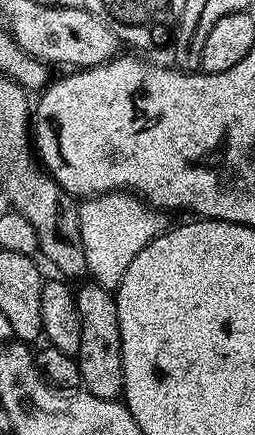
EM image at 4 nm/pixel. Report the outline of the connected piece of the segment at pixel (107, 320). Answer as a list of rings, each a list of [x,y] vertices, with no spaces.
[[[84,282],[79,284],[81,287],[75,288],[78,317],[82,321],[82,345],[78,356],[80,381],[83,390],[89,391],[94,397],[119,400],[124,389],[124,370],[116,297],[102,285]]]

